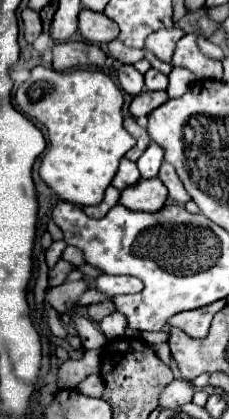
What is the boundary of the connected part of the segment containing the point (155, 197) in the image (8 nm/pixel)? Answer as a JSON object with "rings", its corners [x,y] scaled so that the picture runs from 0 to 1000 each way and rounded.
{"rings":[[[616,427],[528,456],[520,484],[581,504],[694,504],[729,480],[721,442],[677,427]]]}

